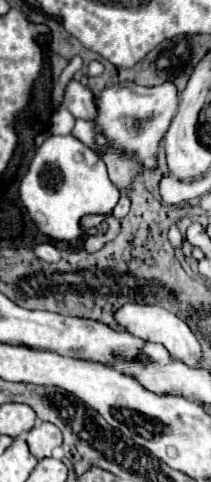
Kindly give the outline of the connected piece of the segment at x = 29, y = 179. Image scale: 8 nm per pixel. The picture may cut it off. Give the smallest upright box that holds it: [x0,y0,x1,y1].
[20,135,120,243]

